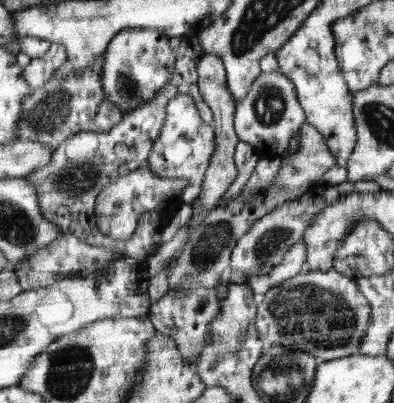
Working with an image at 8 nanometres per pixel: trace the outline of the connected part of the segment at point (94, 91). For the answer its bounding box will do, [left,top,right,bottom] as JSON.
[18,53,124,150]

